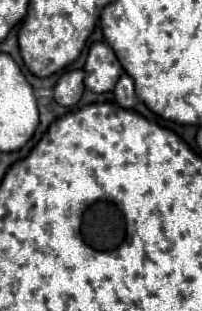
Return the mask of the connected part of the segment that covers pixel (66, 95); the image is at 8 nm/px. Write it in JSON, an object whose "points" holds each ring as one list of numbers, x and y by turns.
{"points":[[70,70,62,74,58,84,54,86,54,100,60,106,72,106,80,100,84,92,84,70]]}

